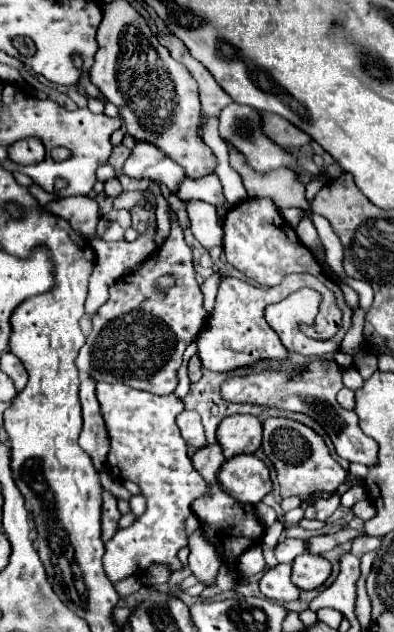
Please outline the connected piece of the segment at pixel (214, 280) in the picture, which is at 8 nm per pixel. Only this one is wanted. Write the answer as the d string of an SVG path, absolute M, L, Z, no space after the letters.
M215 273L201 286L201 290L204 296L204 308L208 313L211 313L214 307L220 278L220 274Z

